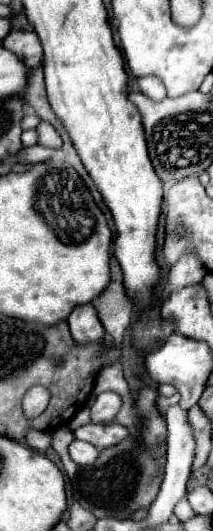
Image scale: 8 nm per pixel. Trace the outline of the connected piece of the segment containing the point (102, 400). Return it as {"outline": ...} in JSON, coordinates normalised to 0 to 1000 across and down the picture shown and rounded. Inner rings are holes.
{"outline":[[[484,738],[446,750],[427,765],[427,787],[437,795],[512,795],[549,783],[568,768],[568,746],[549,738]]]}

